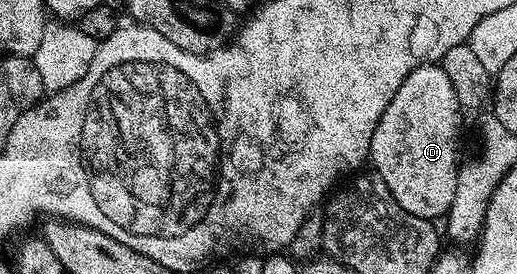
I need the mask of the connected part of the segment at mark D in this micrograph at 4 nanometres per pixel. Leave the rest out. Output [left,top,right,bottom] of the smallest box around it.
[369,64,464,220]

